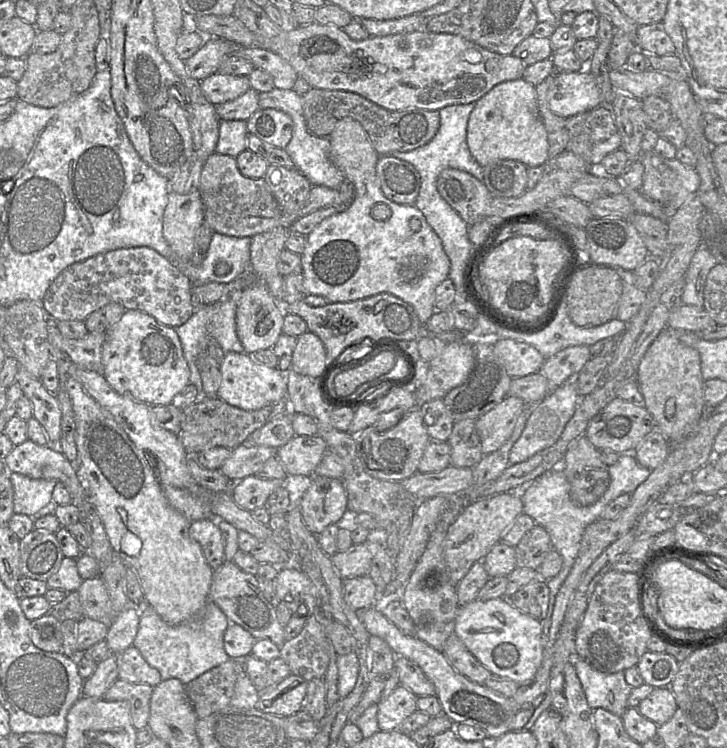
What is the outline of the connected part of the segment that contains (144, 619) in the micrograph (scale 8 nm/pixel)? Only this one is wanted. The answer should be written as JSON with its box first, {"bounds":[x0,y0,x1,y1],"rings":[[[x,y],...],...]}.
{"bounds":[132,601,230,685],"rings":[[[208,601],[197,617],[178,625],[167,624],[148,604],[137,607],[140,620],[132,645],[158,670],[162,680],[176,678],[186,685],[230,659],[224,650],[224,634],[230,620],[214,602]]]}

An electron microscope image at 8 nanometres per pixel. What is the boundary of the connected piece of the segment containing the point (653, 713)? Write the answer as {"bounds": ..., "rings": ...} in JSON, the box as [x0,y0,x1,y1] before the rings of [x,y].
{"bounds":[636,686,678,726],"rings":[[[664,686],[655,688],[636,708],[644,717],[660,726],[672,718],[678,705],[672,690]]]}

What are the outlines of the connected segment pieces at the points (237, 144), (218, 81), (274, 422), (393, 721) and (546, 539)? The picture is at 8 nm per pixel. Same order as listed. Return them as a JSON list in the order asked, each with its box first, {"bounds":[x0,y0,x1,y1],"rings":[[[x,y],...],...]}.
[{"bounds":[216,120,248,158],"rings":[[[220,120],[216,152],[236,158],[247,149],[248,130],[244,120]]]},{"bounds":[201,73,250,105],"rings":[[[213,73],[201,80],[205,97],[214,105],[234,100],[250,88],[248,76]]]},{"bounds":[245,413,295,449],"rings":[[[292,413],[278,415],[263,427],[254,431],[245,442],[256,446],[269,446],[278,449],[295,436],[292,425]]]},{"bounds":[377,685,417,730],"rings":[[[398,685],[386,700],[377,704],[379,730],[398,730],[400,724],[417,710],[417,697],[403,685]]]},{"bounds":[515,524,553,570],"rings":[[[535,524],[515,546],[517,567],[537,570],[547,553],[553,549],[548,532]]]}]

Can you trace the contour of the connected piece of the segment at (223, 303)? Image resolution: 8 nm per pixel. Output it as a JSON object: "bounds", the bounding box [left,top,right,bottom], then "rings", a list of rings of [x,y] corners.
{"bounds":[175,297,244,397],"rings":[[[228,297],[216,303],[201,305],[185,323],[175,328],[189,366],[189,382],[197,388],[200,397],[202,396],[202,380],[196,366],[196,359],[201,353],[206,352],[209,340],[214,338],[225,353],[230,351],[244,353],[244,348],[236,333],[236,309],[236,297]]]}

